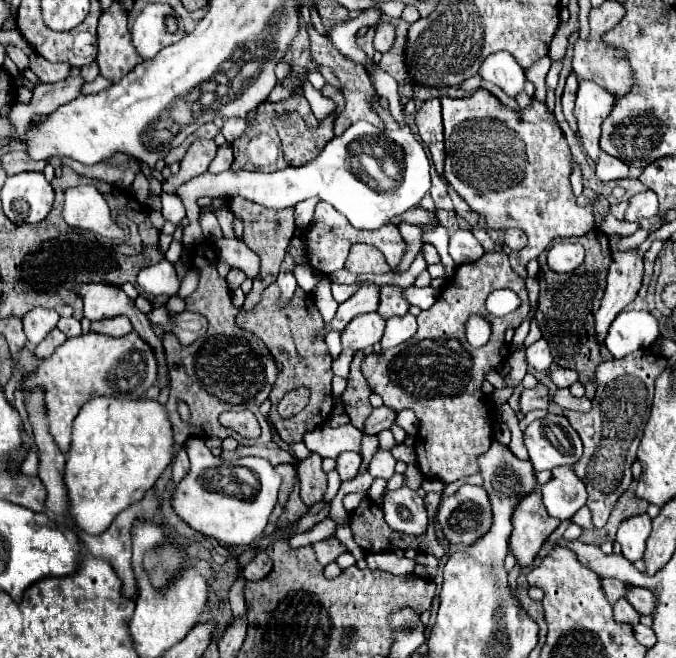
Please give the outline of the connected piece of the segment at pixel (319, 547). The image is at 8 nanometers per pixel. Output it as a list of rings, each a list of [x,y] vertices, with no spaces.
[[[335,537],[316,542],[312,547],[322,565],[328,565],[328,563],[336,561],[336,557],[347,551],[347,548]]]

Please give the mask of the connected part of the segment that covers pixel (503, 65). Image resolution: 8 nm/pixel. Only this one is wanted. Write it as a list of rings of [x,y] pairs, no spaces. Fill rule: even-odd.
[[[506,51],[492,53],[490,57],[486,57],[478,69],[478,75],[482,79],[498,85],[510,97],[520,93],[524,89],[524,81],[526,81],[524,69]]]

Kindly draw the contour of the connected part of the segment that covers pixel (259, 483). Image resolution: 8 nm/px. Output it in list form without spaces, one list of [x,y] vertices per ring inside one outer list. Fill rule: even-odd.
[[[190,437],[188,441],[188,457],[190,471],[184,475],[180,483],[176,483],[172,493],[172,509],[174,513],[188,523],[194,531],[214,537],[226,545],[254,545],[262,535],[268,517],[276,505],[278,487],[282,483],[280,475],[276,475],[274,467],[260,457],[242,457],[236,461],[224,461],[210,453],[204,447],[204,439]],[[242,471],[250,471],[252,475],[242,475]]]

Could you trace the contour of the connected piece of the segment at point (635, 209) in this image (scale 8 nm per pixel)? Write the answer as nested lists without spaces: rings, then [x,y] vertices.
[[[642,191],[636,193],[628,199],[628,209],[626,209],[626,221],[640,221],[640,219],[650,219],[658,213],[658,199],[652,191]]]

